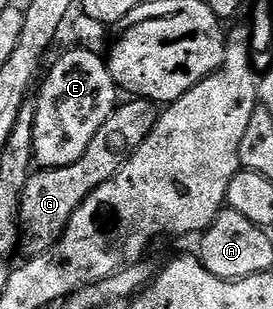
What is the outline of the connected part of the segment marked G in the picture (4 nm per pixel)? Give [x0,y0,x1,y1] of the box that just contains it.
[18,97,159,255]

